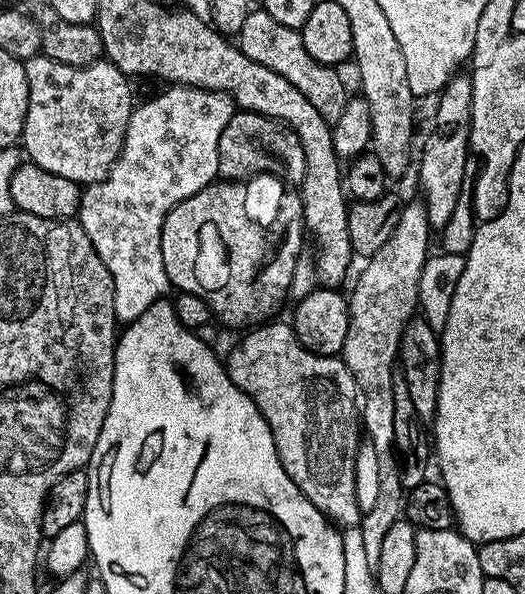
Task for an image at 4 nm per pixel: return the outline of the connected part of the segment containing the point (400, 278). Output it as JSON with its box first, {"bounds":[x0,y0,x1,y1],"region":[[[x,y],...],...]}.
{"bounds":[341,198,433,571],"region":[[[415,198],[409,204],[402,205],[401,218],[398,219],[397,227],[393,230],[393,235],[384,246],[381,246],[375,255],[371,256],[363,272],[360,274],[353,292],[349,294],[348,304],[350,306],[349,333],[346,335],[345,346],[341,353],[341,358],[346,362],[347,369],[354,376],[360,393],[360,415],[361,424],[373,446],[378,457],[379,489],[378,495],[371,510],[365,512],[360,517],[359,527],[362,530],[364,539],[365,554],[368,557],[369,568],[374,571],[377,568],[378,555],[381,554],[382,539],[385,538],[386,531],[393,526],[393,522],[402,517],[405,506],[405,489],[400,481],[402,472],[401,462],[394,451],[394,397],[392,374],[396,371],[398,363],[399,348],[403,337],[405,326],[414,319],[418,309],[419,282],[421,270],[430,253],[429,238],[433,235],[431,223],[428,220],[428,208],[422,199]]]}

